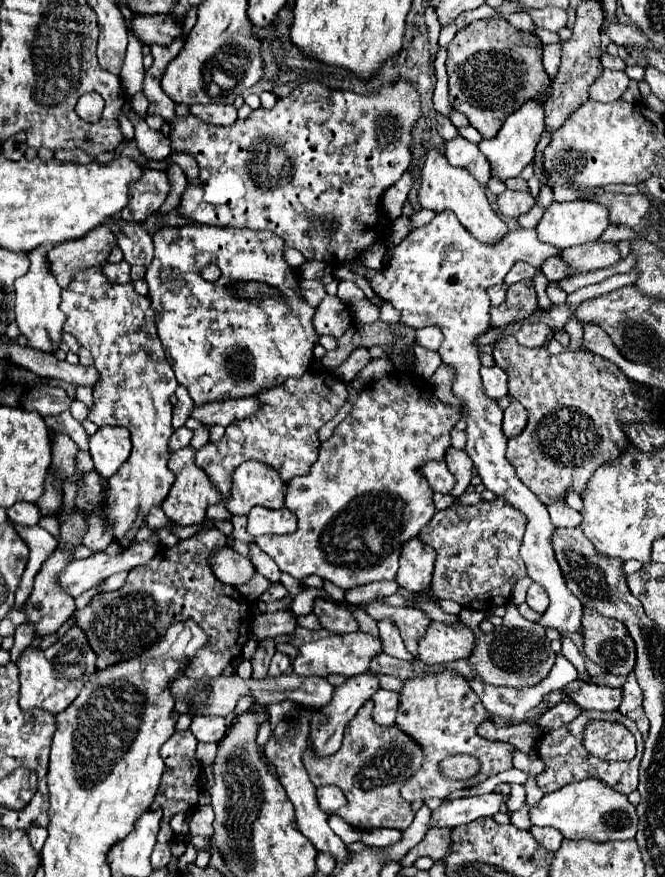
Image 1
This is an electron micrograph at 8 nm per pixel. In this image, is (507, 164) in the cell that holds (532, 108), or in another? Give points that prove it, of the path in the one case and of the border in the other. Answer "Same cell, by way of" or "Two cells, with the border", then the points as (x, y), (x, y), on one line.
Same cell, by way of (516, 145)

